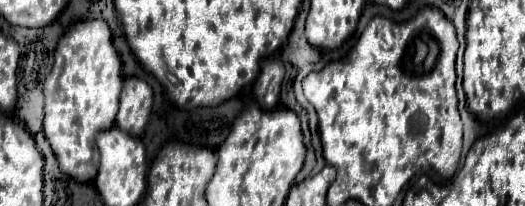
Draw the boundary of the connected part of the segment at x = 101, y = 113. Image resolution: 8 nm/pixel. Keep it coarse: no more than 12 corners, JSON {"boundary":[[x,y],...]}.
{"boundary":[[105,20],[75,22],[43,84],[45,136],[67,176],[95,178],[121,60]]}

